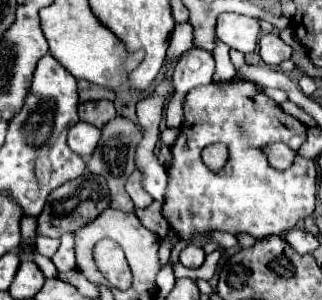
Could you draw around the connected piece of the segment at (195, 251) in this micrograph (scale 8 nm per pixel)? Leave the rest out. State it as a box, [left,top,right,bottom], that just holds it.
[180,246,204,268]

